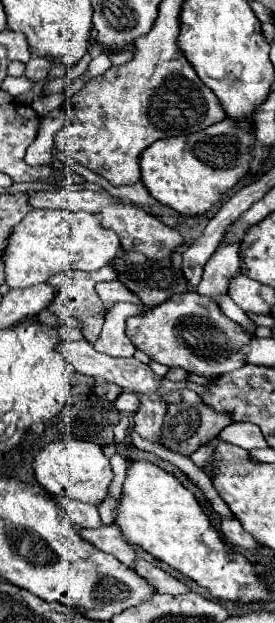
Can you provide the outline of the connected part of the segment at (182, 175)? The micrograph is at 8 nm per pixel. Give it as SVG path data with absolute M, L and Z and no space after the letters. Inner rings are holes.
M224 118L212 128L196 134L156 140L140 156L142 182L160 204L176 210L180 216L198 216L212 210L248 172L252 146L256 138L232 118Z

